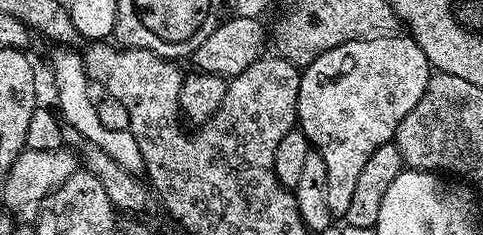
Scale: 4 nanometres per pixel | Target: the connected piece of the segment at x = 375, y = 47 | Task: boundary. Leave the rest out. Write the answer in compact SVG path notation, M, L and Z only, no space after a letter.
M393 32L387 36L359 38L356 42L330 48L330 52L322 52L318 60L303 67L300 75L296 121L299 130L308 138L309 147L319 152L322 164L326 164L326 204L330 204L330 212L334 216L343 216L346 208L350 208L354 184L358 184L358 175L362 173L366 160L370 160L382 144L395 139L396 129L402 120L406 120L418 100L422 100L422 92L426 92L430 77L426 56L410 36L399 38L398 35Z

